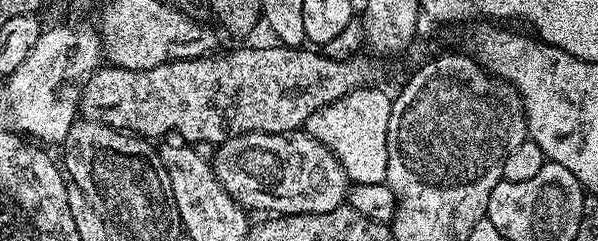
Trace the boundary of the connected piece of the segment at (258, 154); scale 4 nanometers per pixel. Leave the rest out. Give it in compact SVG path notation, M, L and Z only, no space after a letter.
M303 130L294 132L246 132L225 141L214 149L215 177L229 190L231 197L244 210L259 214L296 216L297 214L325 214L340 207L349 196L349 179L345 167L337 157Z

